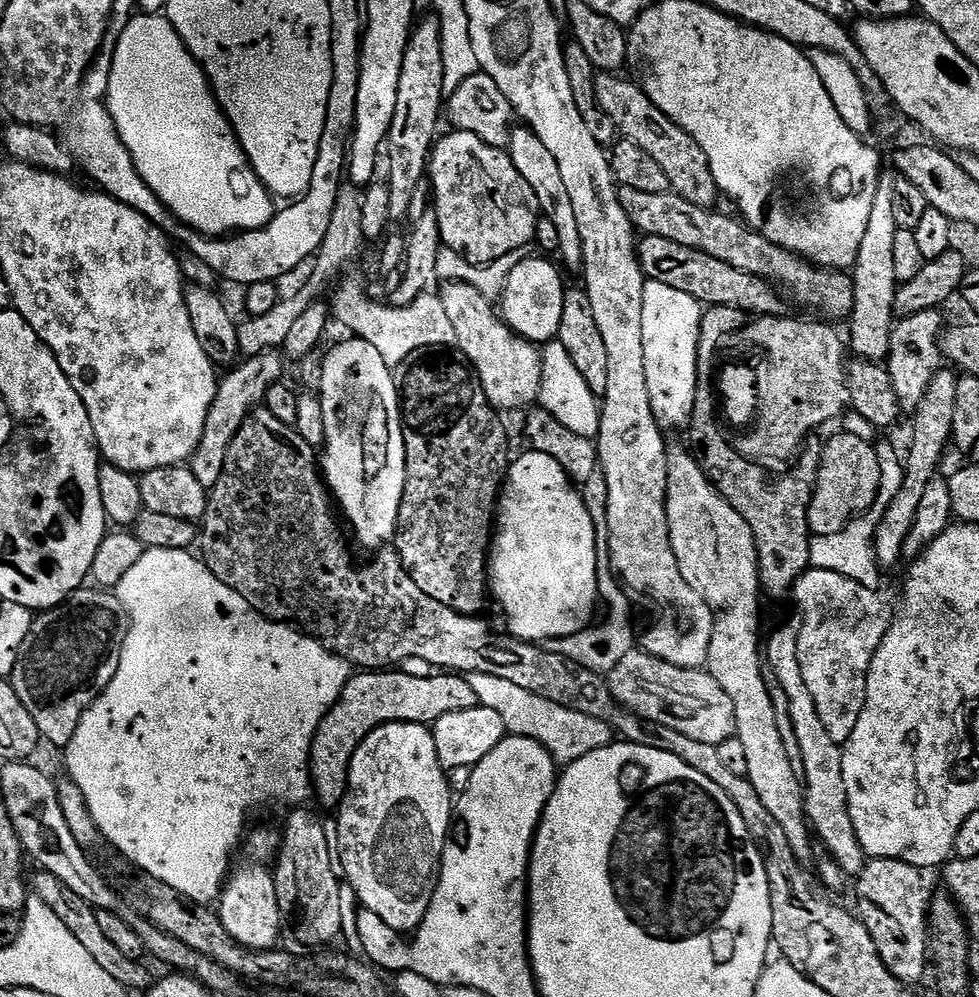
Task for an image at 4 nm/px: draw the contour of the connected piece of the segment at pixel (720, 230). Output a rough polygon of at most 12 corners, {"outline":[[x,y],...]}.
{"outline":[[619,191],[637,233],[670,238],[851,317],[852,278],[673,191]]}

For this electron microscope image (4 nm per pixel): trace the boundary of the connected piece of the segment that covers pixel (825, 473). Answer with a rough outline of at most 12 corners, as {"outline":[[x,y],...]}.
{"outline":[[828,440],[808,507],[812,536],[838,534],[880,493],[876,444]]}

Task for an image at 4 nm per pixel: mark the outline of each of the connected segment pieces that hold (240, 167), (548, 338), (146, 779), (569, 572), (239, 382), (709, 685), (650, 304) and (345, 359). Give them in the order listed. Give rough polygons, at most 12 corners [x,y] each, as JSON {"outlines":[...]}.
{"outlines":[[[133,15],[106,103],[138,174],[209,238],[271,222],[203,66]],[[548,261],[518,262],[504,323],[543,346],[559,337],[566,283]],[[199,555],[116,584],[67,775],[143,875],[220,899],[310,796],[354,668]],[[524,450],[494,516],[507,635],[578,634],[596,530],[562,466]],[[279,349],[243,359],[217,383],[188,467],[206,489],[226,450],[284,370]],[[633,650],[607,673],[612,699],[714,745],[734,702],[707,670]],[[645,279],[642,351],[654,418],[687,429],[702,306]],[[329,347],[322,475],[357,542],[396,535],[406,446],[393,369]]]}

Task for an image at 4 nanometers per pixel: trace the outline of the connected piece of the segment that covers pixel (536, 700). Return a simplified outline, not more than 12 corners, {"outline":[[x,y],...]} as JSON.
{"outline":[[467,677],[509,735],[529,736],[557,765],[613,743],[602,719],[506,678]]}

